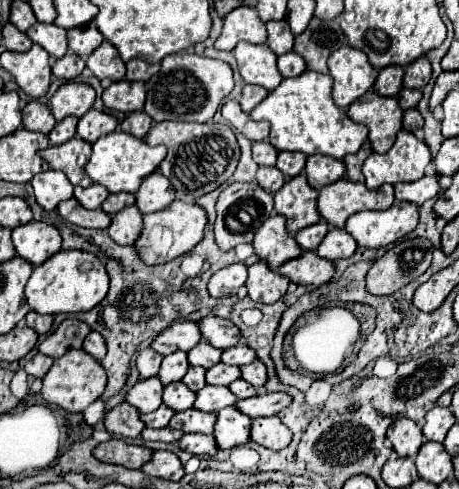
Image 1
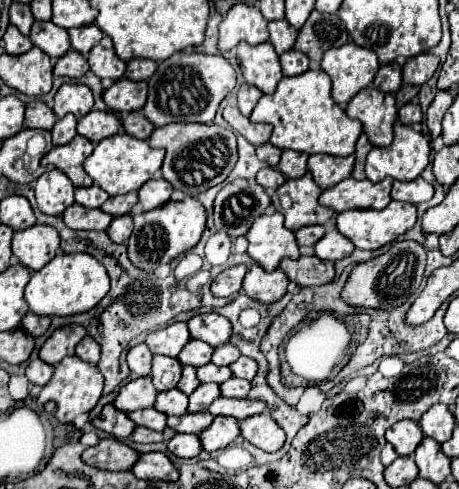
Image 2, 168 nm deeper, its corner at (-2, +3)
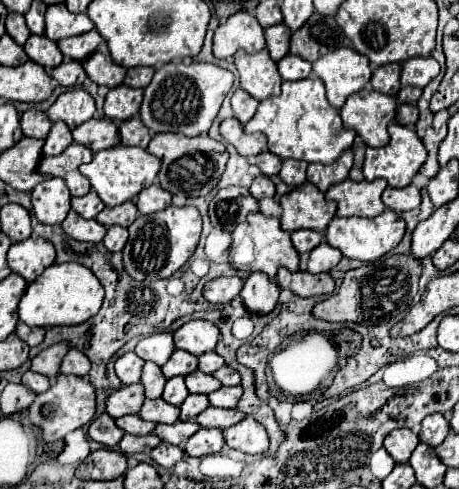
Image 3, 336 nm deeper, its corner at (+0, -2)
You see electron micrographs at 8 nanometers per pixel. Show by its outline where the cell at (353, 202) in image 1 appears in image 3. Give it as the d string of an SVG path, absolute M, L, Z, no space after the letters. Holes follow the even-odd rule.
M345 179L325 193L325 199L337 201L337 215L339 217L377 217L377 213L383 213L385 205L381 201L381 193L385 191L387 183L385 179L377 181L351 181Z

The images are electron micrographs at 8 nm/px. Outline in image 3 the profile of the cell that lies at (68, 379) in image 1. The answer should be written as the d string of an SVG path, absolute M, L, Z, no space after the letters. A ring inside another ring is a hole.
M57 375L55 383L35 397L29 407L29 419L35 427L41 429L41 439L45 443L53 443L63 439L67 433L87 425L95 415L95 387L89 381L73 375Z

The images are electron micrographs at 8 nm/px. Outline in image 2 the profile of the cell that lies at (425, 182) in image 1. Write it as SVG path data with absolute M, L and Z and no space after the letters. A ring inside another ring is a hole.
M421 176L411 180L411 182L393 182L393 190L391 190L391 198L393 200L401 200L401 202L411 202L411 204L421 204L431 200L435 194L435 188L425 182Z

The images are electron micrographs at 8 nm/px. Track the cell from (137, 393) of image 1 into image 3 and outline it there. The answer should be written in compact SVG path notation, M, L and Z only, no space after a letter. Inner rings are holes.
M141 383L127 385L127 387L113 391L107 397L107 413L113 419L123 417L123 415L131 415L131 413L137 413L141 409L143 401L145 401L145 395L143 395L143 389L141 389Z

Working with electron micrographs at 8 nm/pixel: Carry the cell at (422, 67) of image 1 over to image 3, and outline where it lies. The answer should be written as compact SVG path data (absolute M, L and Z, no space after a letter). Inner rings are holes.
M413 57L403 63L401 69L401 85L425 87L431 79L439 75L439 63L433 57Z

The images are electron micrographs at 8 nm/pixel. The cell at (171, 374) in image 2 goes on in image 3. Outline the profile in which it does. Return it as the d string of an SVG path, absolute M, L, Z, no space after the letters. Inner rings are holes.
M147 361L145 367L143 367L143 375L141 375L141 385L145 387L145 397L147 397L147 399L157 399L157 397L161 397L165 383L167 383L167 381L165 381L165 377L163 377L163 373L161 373L161 367Z

